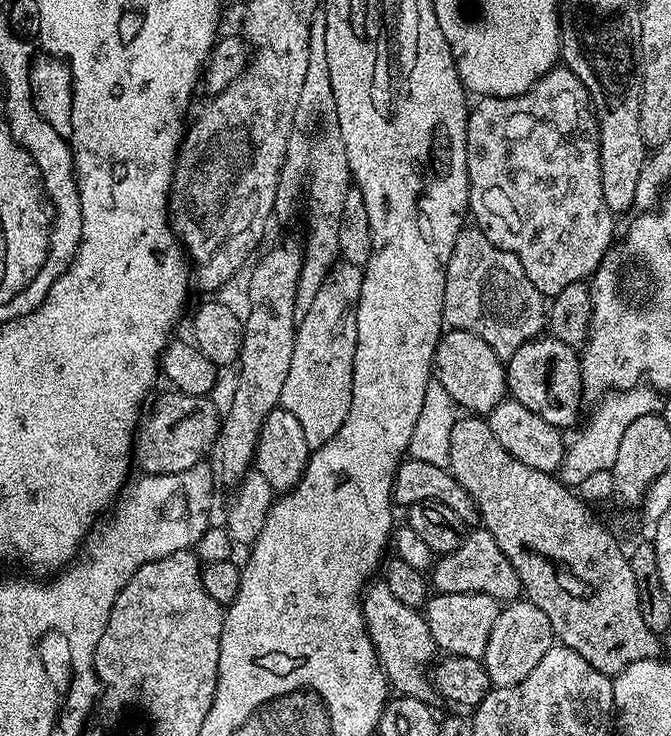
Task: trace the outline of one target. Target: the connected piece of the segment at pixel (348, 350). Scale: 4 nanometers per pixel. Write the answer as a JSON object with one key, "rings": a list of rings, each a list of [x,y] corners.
{"rings":[[[337,262],[325,278],[325,282],[314,299],[310,311],[298,322],[294,358],[290,358],[290,374],[282,386],[279,407],[290,410],[306,434],[309,449],[315,450],[338,434],[338,426],[346,422],[346,414],[352,401],[352,371],[354,370],[354,350],[356,349],[356,303],[362,290],[364,273],[359,264]]]}

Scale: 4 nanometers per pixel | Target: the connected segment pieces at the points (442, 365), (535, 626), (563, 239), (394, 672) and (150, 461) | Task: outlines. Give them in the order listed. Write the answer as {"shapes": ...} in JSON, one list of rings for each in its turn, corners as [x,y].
{"shapes":[[[[448,330],[441,335],[436,347],[434,376],[446,388],[458,409],[468,414],[490,413],[509,395],[505,361],[500,360],[482,338],[469,332]]],[[[527,598],[505,603],[494,622],[494,630],[490,630],[490,642],[486,642],[482,657],[493,687],[517,685],[538,666],[538,662],[553,645],[550,618],[546,618],[546,614],[538,610],[538,606],[534,606]]],[[[563,66],[552,68],[521,96],[511,96],[510,98],[486,96],[477,99],[471,105],[468,114],[466,170],[468,171],[468,206],[471,219],[476,219],[473,221],[483,228],[486,238],[490,238],[490,242],[494,242],[494,246],[514,254],[518,258],[518,262],[522,262],[522,270],[526,270],[526,278],[530,278],[530,282],[534,282],[534,286],[544,297],[551,298],[562,290],[566,290],[566,286],[587,281],[602,262],[604,255],[608,253],[608,249],[613,247],[612,220],[614,220],[614,214],[606,206],[606,198],[602,198],[600,131],[596,125],[596,114],[592,110],[592,99],[588,96],[586,86],[582,86],[582,82],[571,68]]],[[[373,583],[362,597],[364,624],[368,627],[368,633],[374,642],[374,650],[387,675],[389,687],[397,695],[418,698],[419,701],[431,704],[435,703],[438,693],[431,682],[426,666],[429,663],[429,667],[437,659],[438,649],[430,634],[430,626],[424,620],[424,613],[398,602],[398,598],[394,598],[394,594],[390,594],[388,584],[376,583]]],[[[167,390],[143,413],[134,437],[134,464],[149,476],[178,474],[201,463],[207,452],[213,451],[220,434],[222,408],[212,401],[211,395],[191,396],[185,392]]]]}

